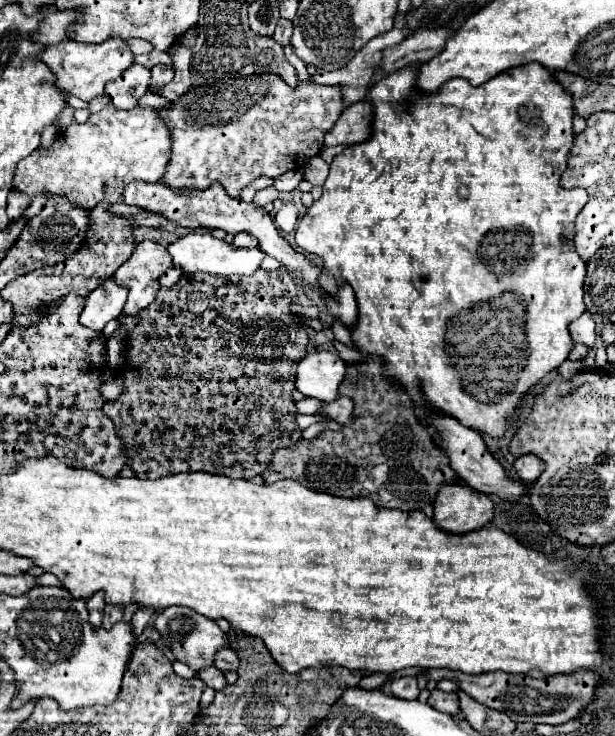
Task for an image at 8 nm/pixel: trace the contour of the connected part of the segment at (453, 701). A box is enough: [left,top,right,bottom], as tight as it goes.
[427,689,459,715]

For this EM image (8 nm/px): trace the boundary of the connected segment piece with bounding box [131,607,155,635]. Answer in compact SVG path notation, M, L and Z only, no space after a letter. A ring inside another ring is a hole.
M139 607L137 613L133 615L133 629L135 629L135 635L141 635L141 631L145 629L145 625L153 619L155 611L149 611L149 607Z

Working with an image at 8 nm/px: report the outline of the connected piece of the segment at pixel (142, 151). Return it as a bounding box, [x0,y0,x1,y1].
[13,103,171,209]

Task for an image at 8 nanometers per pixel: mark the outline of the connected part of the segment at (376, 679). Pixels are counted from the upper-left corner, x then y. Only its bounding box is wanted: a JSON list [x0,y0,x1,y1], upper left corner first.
[359,673,387,691]

